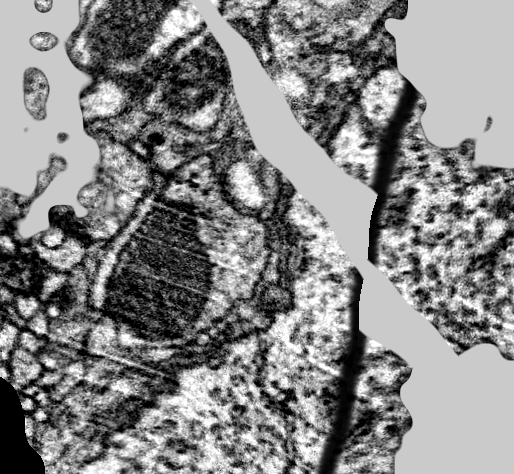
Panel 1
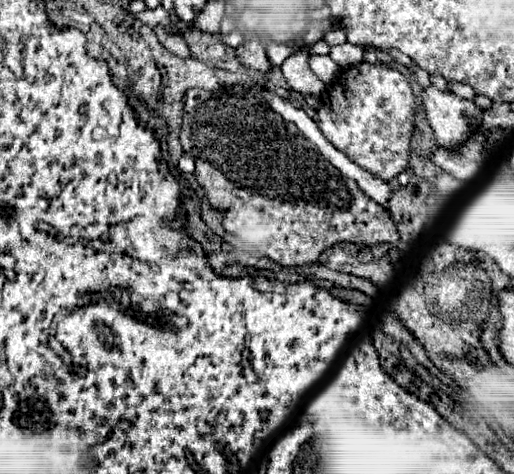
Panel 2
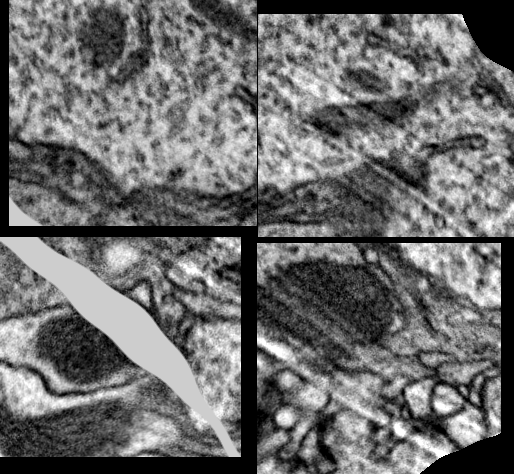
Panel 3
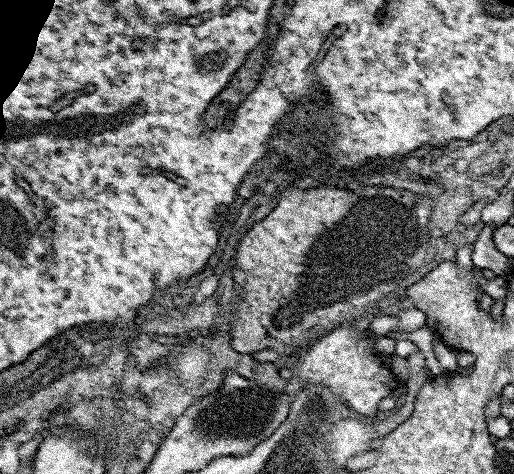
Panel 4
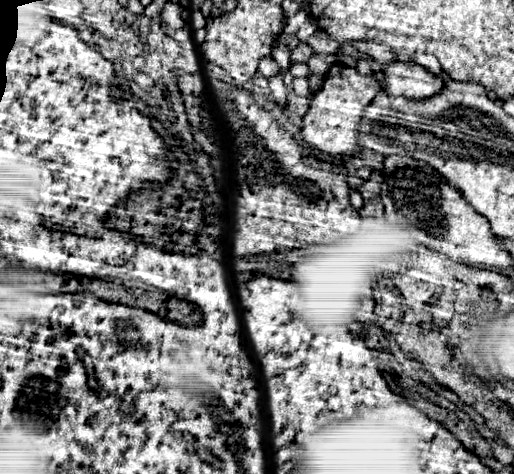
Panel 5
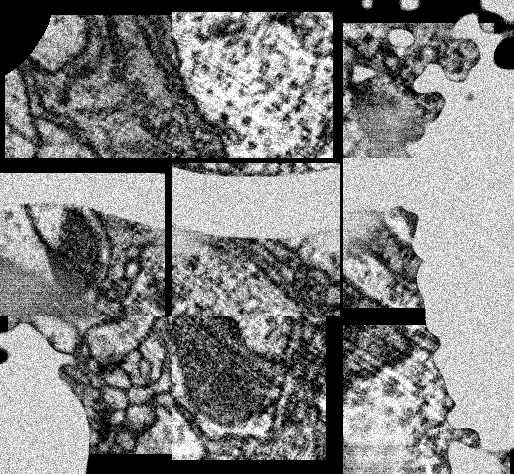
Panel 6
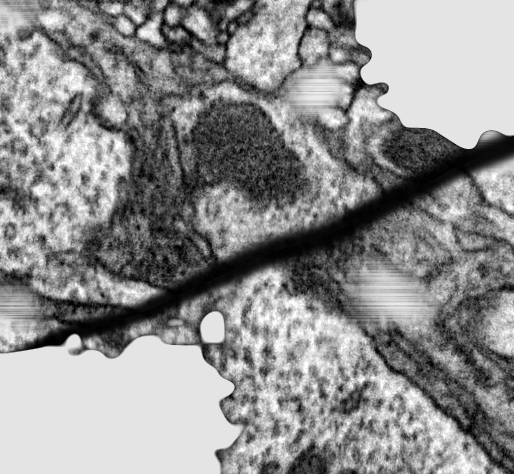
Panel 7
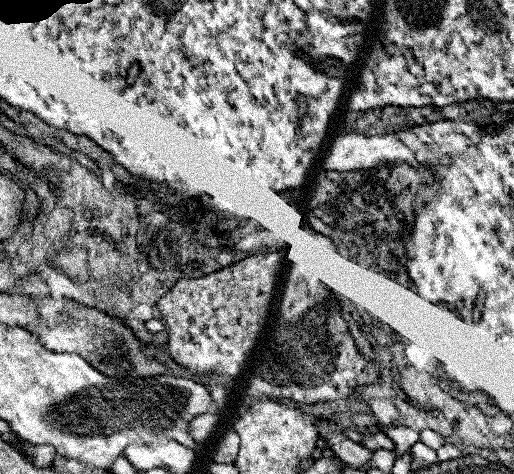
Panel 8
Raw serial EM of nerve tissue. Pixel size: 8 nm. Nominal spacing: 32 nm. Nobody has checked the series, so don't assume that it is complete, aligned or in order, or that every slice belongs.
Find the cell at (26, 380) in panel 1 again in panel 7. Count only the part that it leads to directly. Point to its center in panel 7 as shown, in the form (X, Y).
(199, 23)

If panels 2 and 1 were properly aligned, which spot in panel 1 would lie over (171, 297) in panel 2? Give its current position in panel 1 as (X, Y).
(323, 353)

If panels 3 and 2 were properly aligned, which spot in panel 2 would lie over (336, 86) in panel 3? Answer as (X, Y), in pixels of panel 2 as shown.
(144, 351)

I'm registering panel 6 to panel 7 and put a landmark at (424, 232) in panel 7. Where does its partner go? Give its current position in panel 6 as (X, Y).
(104, 143)

